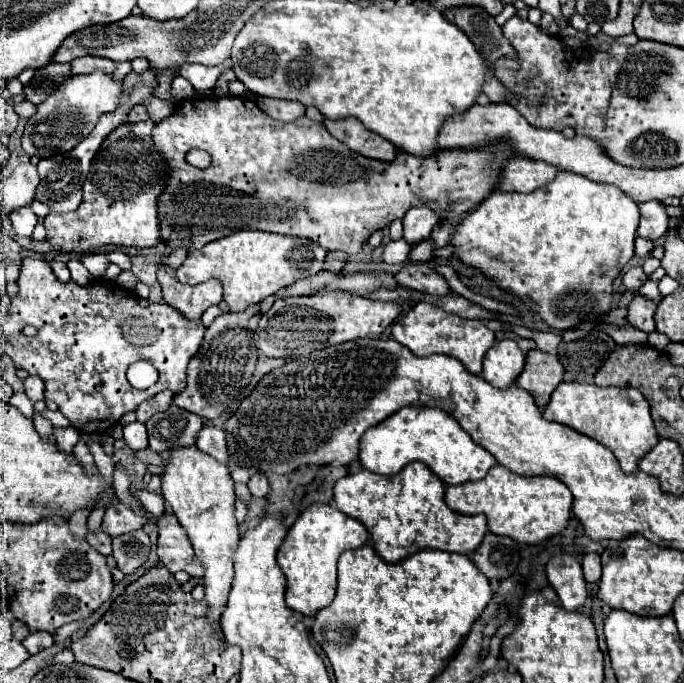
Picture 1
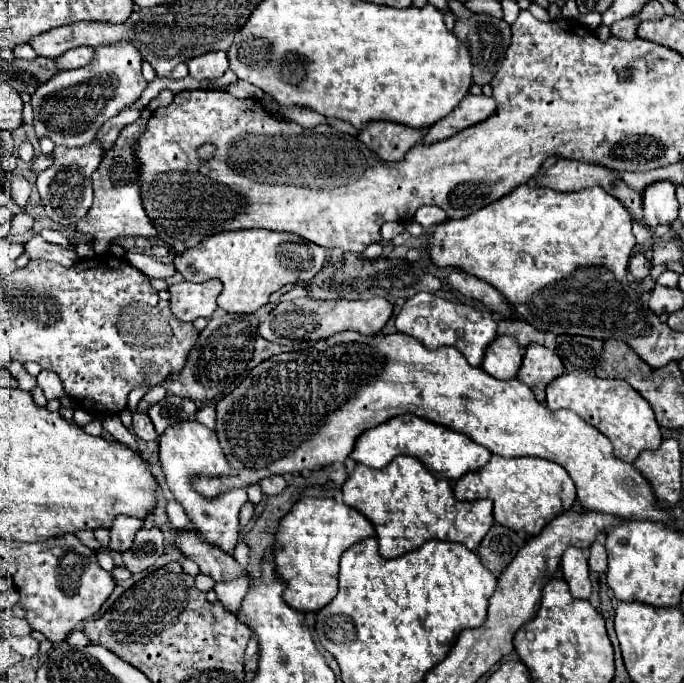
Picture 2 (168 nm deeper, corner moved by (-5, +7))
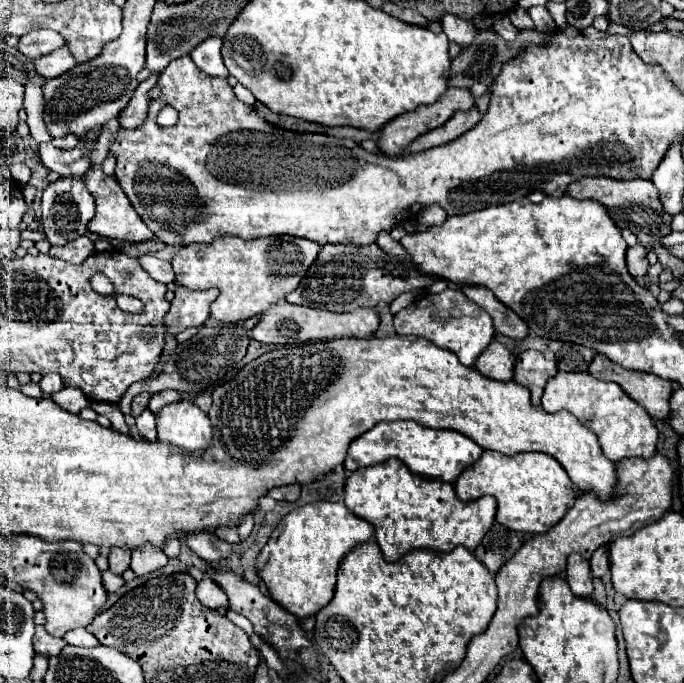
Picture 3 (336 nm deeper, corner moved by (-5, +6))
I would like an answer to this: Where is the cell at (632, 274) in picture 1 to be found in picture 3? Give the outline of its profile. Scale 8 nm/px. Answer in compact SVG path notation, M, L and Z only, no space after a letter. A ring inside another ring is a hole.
M636 244L634 248L626 250L626 264L628 264L628 272L638 278L644 276L648 270L648 260L646 260L646 248L642 244Z

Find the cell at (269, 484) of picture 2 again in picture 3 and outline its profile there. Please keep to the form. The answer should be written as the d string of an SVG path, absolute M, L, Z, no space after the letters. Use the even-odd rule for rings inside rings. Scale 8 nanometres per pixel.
M290 484L290 486L280 486L270 490L270 494L274 500L286 500L286 502L296 502L300 498L300 486L298 484Z

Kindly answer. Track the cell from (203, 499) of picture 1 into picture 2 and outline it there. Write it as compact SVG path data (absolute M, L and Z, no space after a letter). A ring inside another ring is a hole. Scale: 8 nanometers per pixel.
M186 421L186 423L178 423L174 427L168 427L164 431L164 435L160 435L160 463L162 463L164 475L166 475L168 489L172 491L174 499L184 507L186 515L190 517L190 521L196 527L202 541L232 555L236 541L240 537L238 513L240 513L240 507L248 501L246 489L238 487L232 491L224 491L212 499L206 499L204 495L200 495L194 489L194 481L200 477L232 477L232 475L236 475L236 471L232 471L228 457L224 455L220 443L218 443L216 433L196 421Z

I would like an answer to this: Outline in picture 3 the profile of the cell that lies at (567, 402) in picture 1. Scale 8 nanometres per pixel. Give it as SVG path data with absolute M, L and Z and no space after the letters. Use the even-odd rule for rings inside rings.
M558 371L552 380L548 380L548 384L544 388L542 408L548 414L554 414L558 410L572 412L582 424L586 424L598 436L598 444L600 444L604 456L612 462L618 462L618 460L630 458L630 456L652 458L656 454L658 430L652 424L648 412L640 404L636 404L614 382L596 380L588 372Z

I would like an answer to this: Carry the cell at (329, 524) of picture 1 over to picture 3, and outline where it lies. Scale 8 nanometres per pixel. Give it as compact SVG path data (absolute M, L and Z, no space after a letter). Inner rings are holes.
M340 502L306 504L302 508L292 510L290 514L286 514L280 520L280 524L272 532L268 544L262 548L262 552L256 558L256 572L262 578L262 582L266 584L270 598L276 600L276 604L284 606L290 614L294 614L298 618L308 618L308 616L314 616L318 610L322 610L332 600L334 586L336 586L336 572L338 572L340 560L344 558L344 554L348 554L360 542L370 540L372 534L374 534L372 524L354 516Z

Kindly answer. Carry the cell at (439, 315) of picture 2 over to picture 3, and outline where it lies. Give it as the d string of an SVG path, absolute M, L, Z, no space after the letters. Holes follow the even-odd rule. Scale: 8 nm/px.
M446 288L440 294L428 294L412 302L410 306L406 306L394 316L394 328L396 328L396 334L402 334L402 336L416 334L416 336L428 338L432 344L444 350L454 352L464 366L472 366L474 360L480 356L480 352L494 338L494 326L488 312L482 310L472 300L468 300L468 296L464 296L460 288Z

